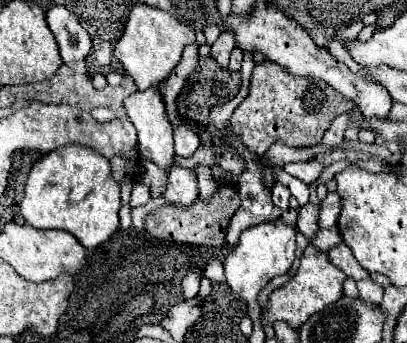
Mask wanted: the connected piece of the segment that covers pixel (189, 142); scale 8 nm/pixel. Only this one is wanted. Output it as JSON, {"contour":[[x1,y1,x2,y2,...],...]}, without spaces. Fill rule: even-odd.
{"contour":[[182,123,176,131,174,131,174,149,176,155,182,157,192,157,192,153,200,147,200,137,188,127,188,123]]}

